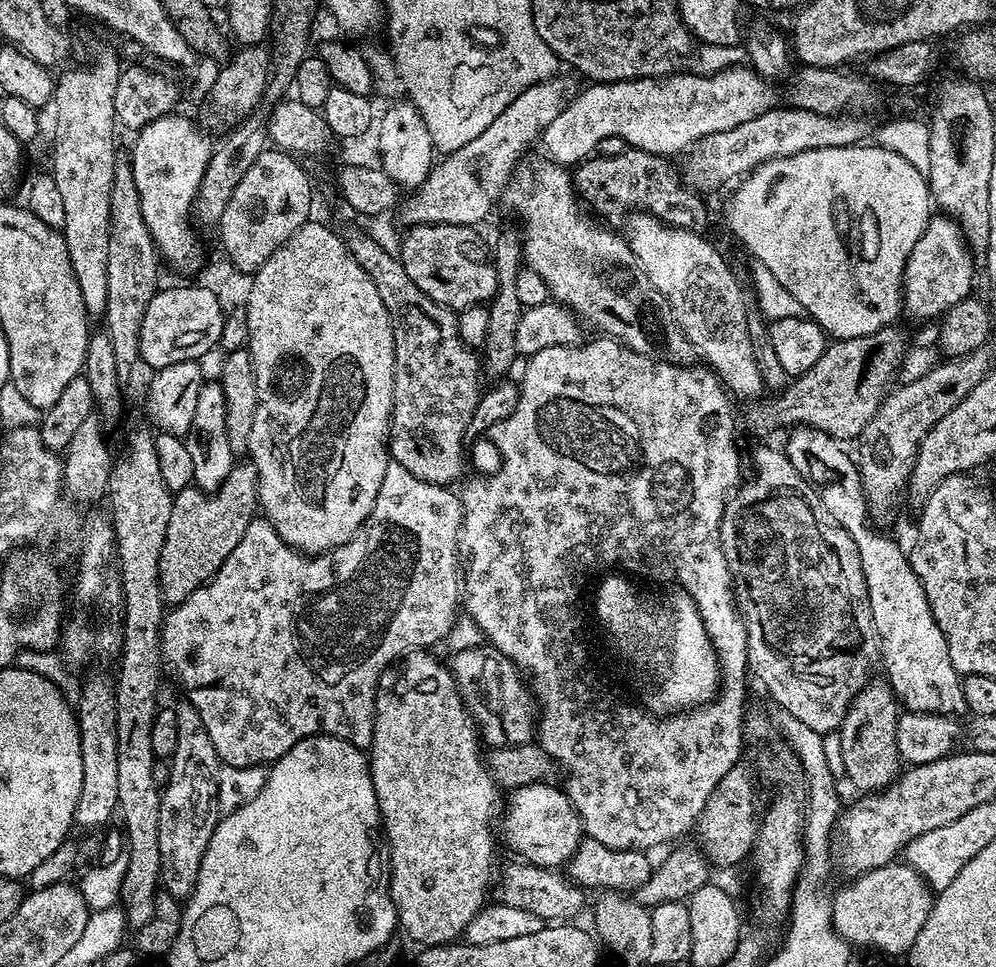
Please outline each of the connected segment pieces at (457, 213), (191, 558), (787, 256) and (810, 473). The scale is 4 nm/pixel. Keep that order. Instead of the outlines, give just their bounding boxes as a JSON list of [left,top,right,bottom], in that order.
[[403,74,578,225],[160,462,258,606],[728,142,930,340],[782,426,968,717]]

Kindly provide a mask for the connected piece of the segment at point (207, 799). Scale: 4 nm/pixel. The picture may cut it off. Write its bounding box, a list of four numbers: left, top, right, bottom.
[158,698,221,900]

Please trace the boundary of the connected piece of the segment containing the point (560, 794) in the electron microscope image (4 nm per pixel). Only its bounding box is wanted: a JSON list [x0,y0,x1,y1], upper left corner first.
[498,782,584,870]

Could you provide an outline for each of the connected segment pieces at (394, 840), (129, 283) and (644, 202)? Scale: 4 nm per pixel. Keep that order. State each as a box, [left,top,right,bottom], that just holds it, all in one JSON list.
[[370,650,502,946],[102,162,161,378],[574,147,708,230]]

